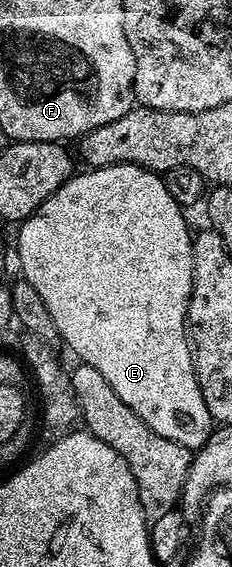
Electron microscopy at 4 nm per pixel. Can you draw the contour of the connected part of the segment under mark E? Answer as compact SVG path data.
M114 163L112 167L99 167L86 170L86 172L86 175L81 175L81 173L74 174L73 178L65 182L54 195L49 195L47 201L43 201L40 207L38 207L28 219L20 224L21 232L17 235L17 255L21 258L21 271L25 274L22 275L24 282L31 284L39 293L41 300L47 305L47 309L51 313L53 323L57 326L57 331L60 338L63 340L64 346L66 348L69 346L70 349L78 355L78 360L80 360L81 363L90 363L92 367L99 369L99 373L103 373L103 377L111 385L111 389L115 389L117 396L120 397L122 401L124 401L127 406L129 406L129 408L131 408L150 429L152 429L152 431L159 433L159 437L167 437L171 441L175 441L179 445L183 445L190 449L201 447L207 442L207 440L209 440L209 436L213 434L215 430L215 420L213 414L207 409L205 398L201 392L201 386L197 383L195 355L191 350L191 343L187 338L187 331L185 335L185 327L187 328L187 312L189 310L189 297L193 293L193 239L191 238L191 234L189 235L189 227L185 224L184 217L181 216L184 215L183 209L173 200L171 193L165 188L164 178L162 178L158 172L148 171L146 167L139 167L135 163Z

